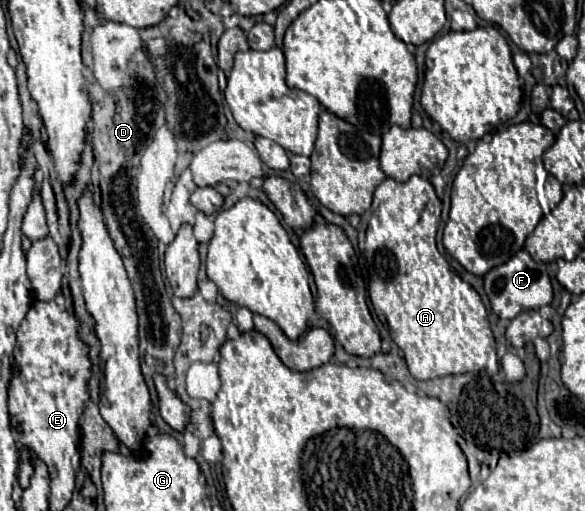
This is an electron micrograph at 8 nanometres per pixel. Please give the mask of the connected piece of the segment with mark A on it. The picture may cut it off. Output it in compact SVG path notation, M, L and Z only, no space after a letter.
M411 176L407 182L387 178L377 186L373 194L373 204L367 212L361 214L361 224L357 230L359 250L367 260L369 298L373 310L389 330L395 344L403 350L409 372L415 380L431 380L449 374L481 370L487 374L497 374L499 358L495 354L495 338L487 320L483 300L471 284L455 274L451 264L439 254L435 246L441 211L441 200L427 178Z

